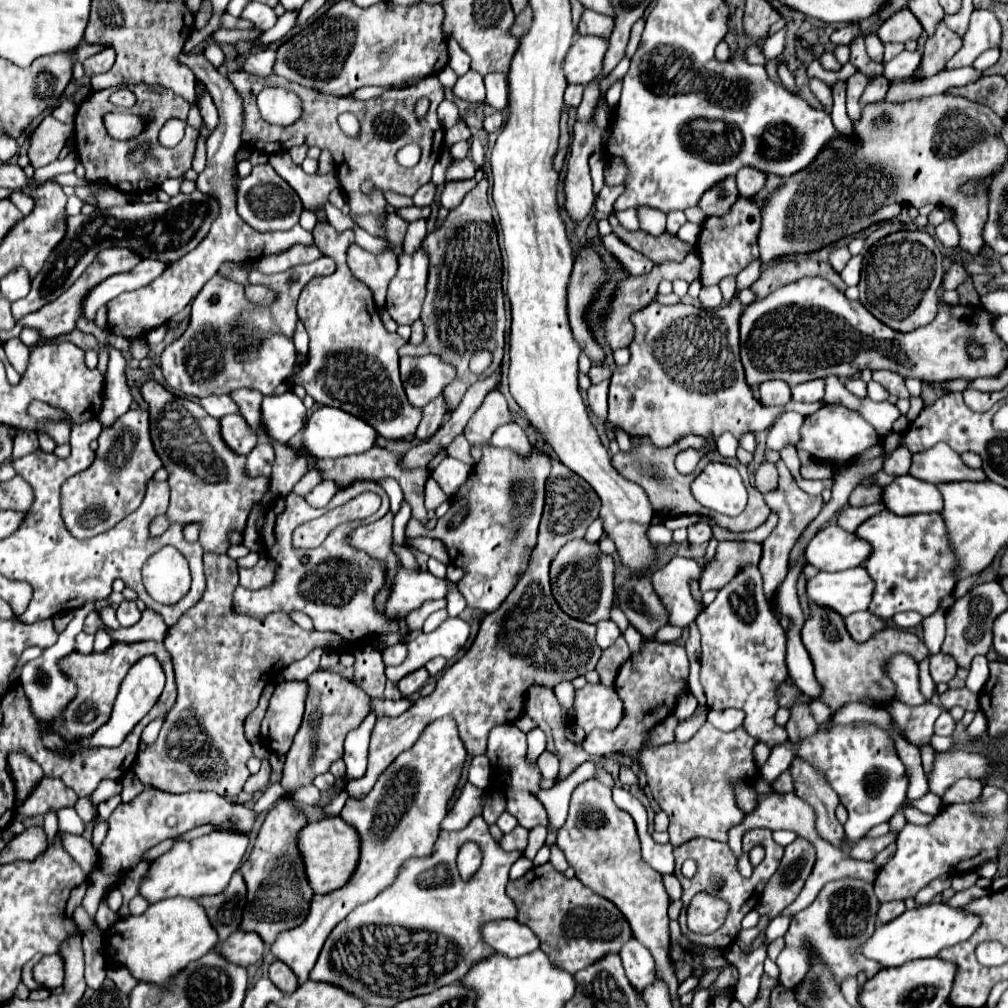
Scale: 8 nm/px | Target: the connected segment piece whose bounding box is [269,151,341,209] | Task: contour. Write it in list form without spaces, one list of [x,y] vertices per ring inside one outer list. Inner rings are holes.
[[[285,151],[271,155],[269,163],[297,191],[305,207],[315,207],[315,209],[323,207],[331,189],[341,187],[335,171],[329,171],[325,175],[307,175],[299,165],[291,161],[291,157]]]

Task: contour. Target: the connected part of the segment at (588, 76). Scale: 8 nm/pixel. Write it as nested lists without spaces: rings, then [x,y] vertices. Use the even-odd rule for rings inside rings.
[[[593,35],[577,37],[563,61],[563,73],[567,83],[587,85],[601,71],[607,47],[607,39],[599,39]]]

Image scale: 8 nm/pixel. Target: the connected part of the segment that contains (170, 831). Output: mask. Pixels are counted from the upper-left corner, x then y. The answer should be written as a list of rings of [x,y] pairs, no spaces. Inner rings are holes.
[[[145,787],[133,801],[129,803],[121,803],[109,817],[109,831],[107,837],[103,841],[101,853],[99,853],[99,867],[89,875],[87,879],[87,893],[83,897],[83,907],[85,911],[95,917],[99,901],[101,901],[101,875],[105,875],[107,879],[111,879],[111,883],[115,885],[117,879],[121,877],[123,871],[133,869],[141,855],[151,849],[153,845],[165,841],[165,839],[173,839],[193,827],[201,827],[201,825],[213,825],[215,829],[225,829],[225,831],[239,831],[239,833],[251,833],[253,825],[255,825],[257,813],[237,801],[231,801],[219,793],[203,793],[203,791],[189,791],[183,795],[173,795],[173,793],[165,793],[153,787]]]

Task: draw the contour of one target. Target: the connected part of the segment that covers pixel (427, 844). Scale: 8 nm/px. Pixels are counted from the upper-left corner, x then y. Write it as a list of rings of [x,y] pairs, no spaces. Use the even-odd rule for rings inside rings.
[[[453,718],[437,719],[427,726],[411,749],[403,751],[379,775],[375,787],[363,799],[349,799],[345,803],[341,819],[351,823],[359,835],[359,863],[355,873],[345,887],[325,895],[313,895],[305,923],[291,931],[283,931],[271,945],[271,953],[295,971],[299,983],[309,979],[309,971],[313,969],[329,931],[339,921],[343,921],[357,905],[375,899],[381,891],[391,887],[407,859],[431,855],[433,843],[439,837],[439,825],[447,815],[447,803],[461,779],[465,759],[467,749],[459,739]]]

